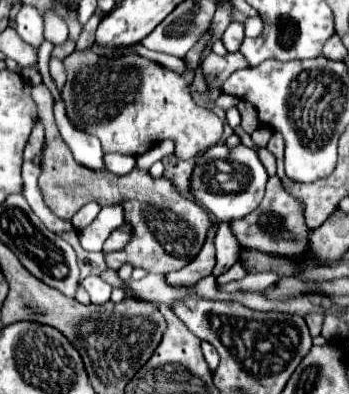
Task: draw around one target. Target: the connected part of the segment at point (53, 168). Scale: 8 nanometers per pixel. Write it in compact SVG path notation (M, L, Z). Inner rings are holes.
M35 85L33 99L39 109L39 121L45 127L45 149L41 155L39 189L49 209L57 217L71 221L71 217L75 215L75 207L83 207L85 201L99 201L101 205L121 203L125 207L125 219L133 223L133 239L131 245L125 245L123 249L111 255L105 255L107 265L117 271L119 267L123 267L123 263L127 263L131 267L141 267L147 273L157 275L165 275L169 271L185 267L203 247L209 229L215 227L211 215L199 205L195 205L191 199L177 193L173 183L169 183L165 177L151 179L147 171L139 169L133 169L125 177L117 177L109 171L91 173L91 169L81 167L79 163L75 163L67 143L59 135L53 117L53 97L49 89L45 85Z

